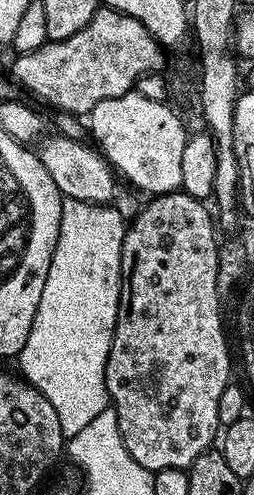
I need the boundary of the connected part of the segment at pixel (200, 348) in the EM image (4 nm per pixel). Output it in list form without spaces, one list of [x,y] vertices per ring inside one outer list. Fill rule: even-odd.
[[[176,192],[160,194],[148,202],[151,203],[135,219],[130,219],[121,244],[119,307],[105,364],[105,384],[109,406],[117,412],[121,440],[129,456],[152,472],[161,468],[187,470],[197,456],[212,449],[211,441],[216,441],[221,430],[217,403],[232,381],[231,354],[223,335],[217,292],[221,246],[215,243],[213,214],[200,199]]]

